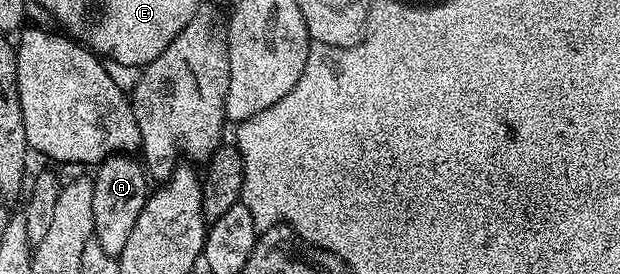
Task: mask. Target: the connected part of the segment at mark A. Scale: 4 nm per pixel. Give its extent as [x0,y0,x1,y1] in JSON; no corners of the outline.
[93,153,149,256]

